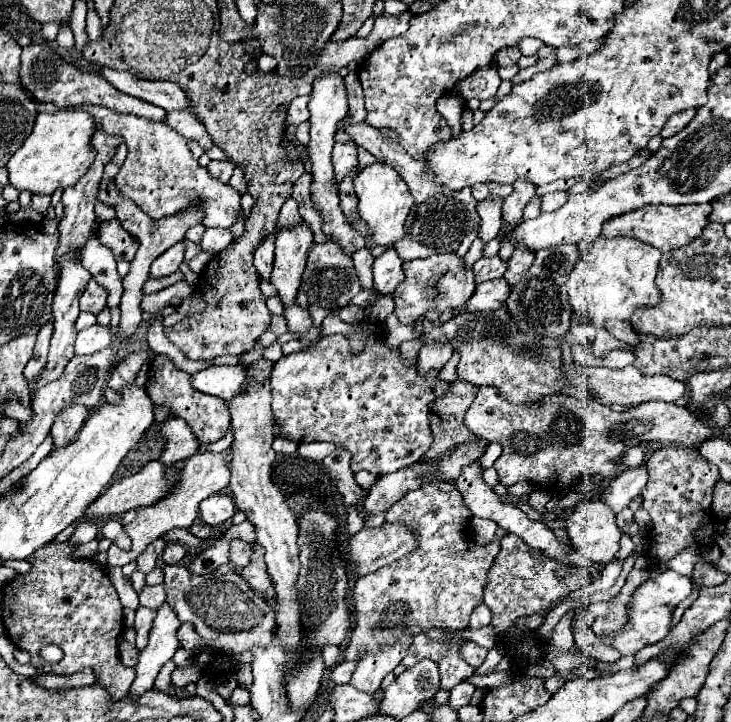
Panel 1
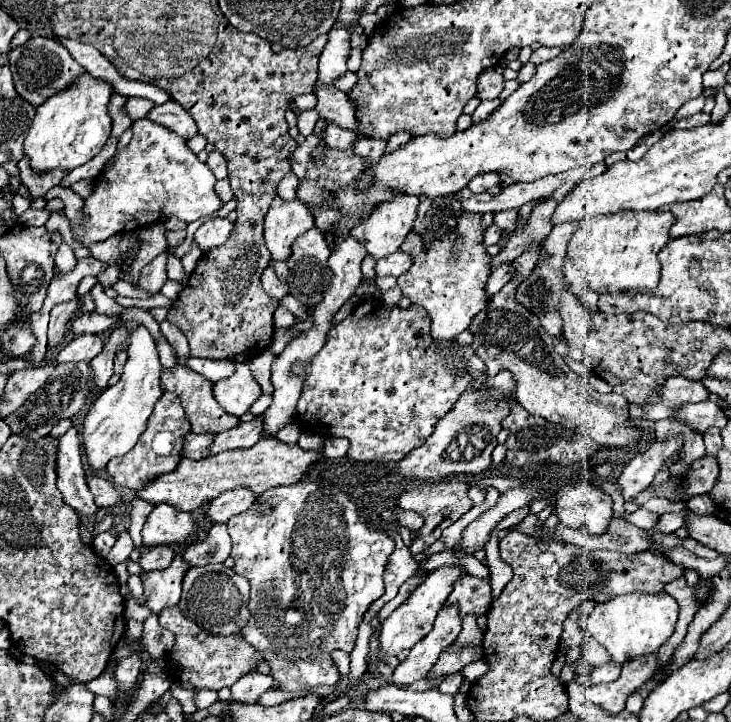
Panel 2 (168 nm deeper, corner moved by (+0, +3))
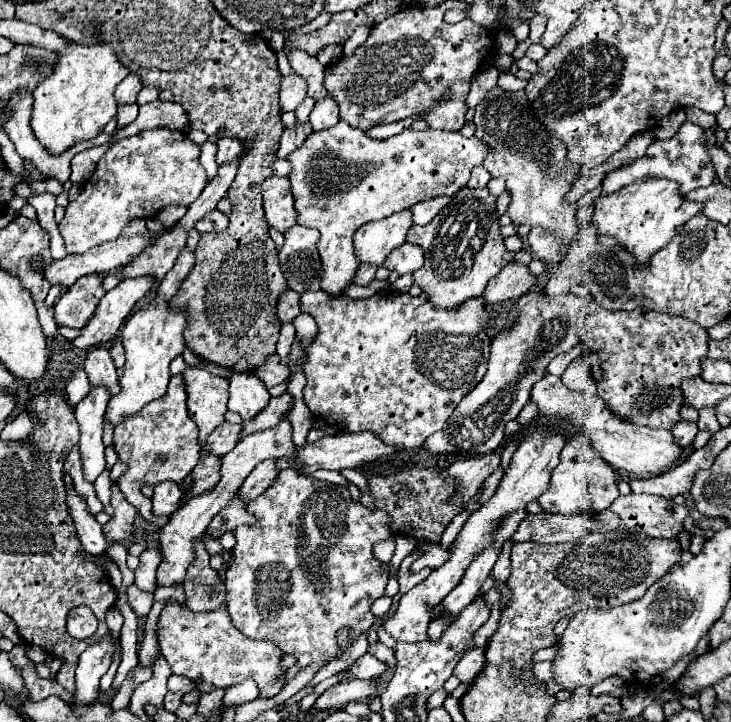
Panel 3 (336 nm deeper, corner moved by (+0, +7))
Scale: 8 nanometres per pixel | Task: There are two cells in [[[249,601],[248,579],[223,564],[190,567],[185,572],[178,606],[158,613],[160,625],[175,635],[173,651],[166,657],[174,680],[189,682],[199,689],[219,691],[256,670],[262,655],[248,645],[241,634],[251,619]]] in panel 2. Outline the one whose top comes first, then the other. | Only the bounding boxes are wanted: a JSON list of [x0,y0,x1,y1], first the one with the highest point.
[[178,564,251,636],[158,606,262,691]]

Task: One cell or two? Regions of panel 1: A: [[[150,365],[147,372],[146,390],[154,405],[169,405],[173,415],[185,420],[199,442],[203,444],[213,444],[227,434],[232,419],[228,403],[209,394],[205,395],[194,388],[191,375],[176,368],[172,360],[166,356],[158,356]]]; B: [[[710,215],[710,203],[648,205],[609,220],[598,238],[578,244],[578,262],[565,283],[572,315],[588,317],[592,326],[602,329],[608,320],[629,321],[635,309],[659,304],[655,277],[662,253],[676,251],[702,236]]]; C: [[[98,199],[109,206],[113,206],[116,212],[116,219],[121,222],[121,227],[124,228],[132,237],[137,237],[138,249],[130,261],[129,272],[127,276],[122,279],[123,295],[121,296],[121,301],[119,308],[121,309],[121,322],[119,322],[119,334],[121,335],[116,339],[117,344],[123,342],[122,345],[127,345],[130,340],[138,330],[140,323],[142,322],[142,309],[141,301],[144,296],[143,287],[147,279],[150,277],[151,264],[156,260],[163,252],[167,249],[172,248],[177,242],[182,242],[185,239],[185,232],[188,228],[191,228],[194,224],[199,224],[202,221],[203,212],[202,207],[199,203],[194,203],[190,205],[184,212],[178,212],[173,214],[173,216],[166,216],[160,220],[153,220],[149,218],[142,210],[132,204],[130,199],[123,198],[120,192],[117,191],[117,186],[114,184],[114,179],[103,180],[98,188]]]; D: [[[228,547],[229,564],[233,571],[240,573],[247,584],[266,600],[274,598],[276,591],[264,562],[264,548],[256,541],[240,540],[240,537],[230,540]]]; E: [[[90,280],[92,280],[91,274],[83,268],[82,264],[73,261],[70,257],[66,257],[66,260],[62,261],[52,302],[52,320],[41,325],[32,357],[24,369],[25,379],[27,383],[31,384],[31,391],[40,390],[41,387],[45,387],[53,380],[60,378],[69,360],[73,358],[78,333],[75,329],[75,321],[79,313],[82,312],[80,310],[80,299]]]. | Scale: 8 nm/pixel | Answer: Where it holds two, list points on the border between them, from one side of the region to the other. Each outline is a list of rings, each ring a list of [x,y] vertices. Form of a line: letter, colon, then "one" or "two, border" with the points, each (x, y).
A: one
B: two, border (601, 235), (607, 237), (615, 235), (634, 237), (656, 247), (661, 253)
C: one
D: two, border (255, 542), (251, 559), (239, 572)
E: two, border (52, 320), (53, 328), (46, 362), (30, 383)

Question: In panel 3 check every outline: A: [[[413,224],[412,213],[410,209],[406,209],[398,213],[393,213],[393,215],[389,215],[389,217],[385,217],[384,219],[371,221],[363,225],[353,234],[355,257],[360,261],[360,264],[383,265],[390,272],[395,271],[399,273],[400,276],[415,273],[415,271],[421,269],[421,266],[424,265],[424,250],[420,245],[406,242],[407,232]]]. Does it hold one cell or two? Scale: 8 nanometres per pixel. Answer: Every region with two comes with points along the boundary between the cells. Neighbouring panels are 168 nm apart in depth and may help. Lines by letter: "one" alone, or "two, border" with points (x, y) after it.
A: two, border (406, 242), (397, 246), (386, 257), (383, 264)

